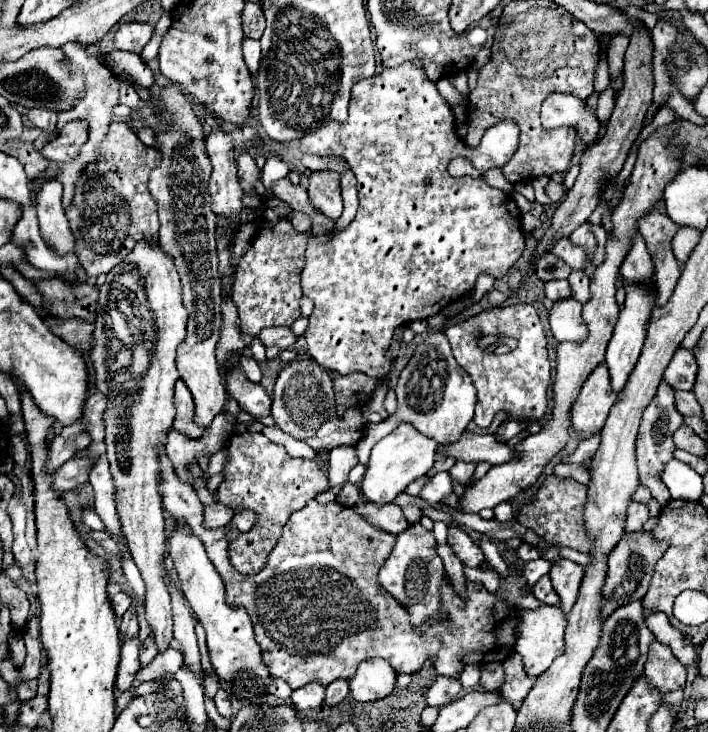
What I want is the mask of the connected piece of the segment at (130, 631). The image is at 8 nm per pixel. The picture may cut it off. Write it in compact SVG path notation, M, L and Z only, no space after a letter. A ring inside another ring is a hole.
M128 608L128 612L122 616L122 622L120 622L120 638L122 640L132 640L136 636L138 636L136 612L134 612L134 608Z

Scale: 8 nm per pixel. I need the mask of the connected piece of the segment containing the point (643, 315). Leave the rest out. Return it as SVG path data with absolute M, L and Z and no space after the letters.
M624 282L624 286L626 286L626 302L618 316L618 322L614 326L614 334L606 352L606 364L610 370L610 384L612 384L614 394L620 394L620 390L624 390L632 374L632 366L636 366L638 362L640 350L644 346L644 338L646 338L646 324L648 324L648 318L656 300L654 288L646 288L642 284L630 284L630 282Z

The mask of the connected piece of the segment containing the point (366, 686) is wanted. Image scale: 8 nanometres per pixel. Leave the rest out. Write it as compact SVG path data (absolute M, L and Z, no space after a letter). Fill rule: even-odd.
M368 658L360 662L352 680L348 680L350 696L358 702L380 700L394 690L396 672L382 658Z

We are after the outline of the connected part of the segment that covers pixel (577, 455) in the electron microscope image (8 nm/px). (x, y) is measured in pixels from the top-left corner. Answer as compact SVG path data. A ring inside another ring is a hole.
M600 432L592 434L590 438L584 438L584 440L580 440L580 444L578 444L576 452L574 452L572 456L568 456L566 460L568 460L568 462L576 462L576 464L582 464L584 460L588 460L588 458L592 458L592 456L596 454L598 446L600 446Z

